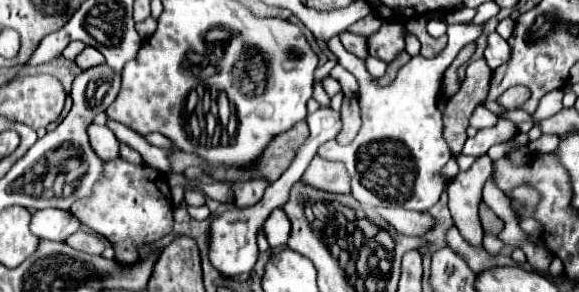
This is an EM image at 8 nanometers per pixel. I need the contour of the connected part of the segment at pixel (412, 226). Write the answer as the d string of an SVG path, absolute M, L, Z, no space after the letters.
M377 209L377 211L389 225L393 225L403 235L425 235L425 233L429 233L435 227L435 219L427 211L425 213L409 211L409 209Z

